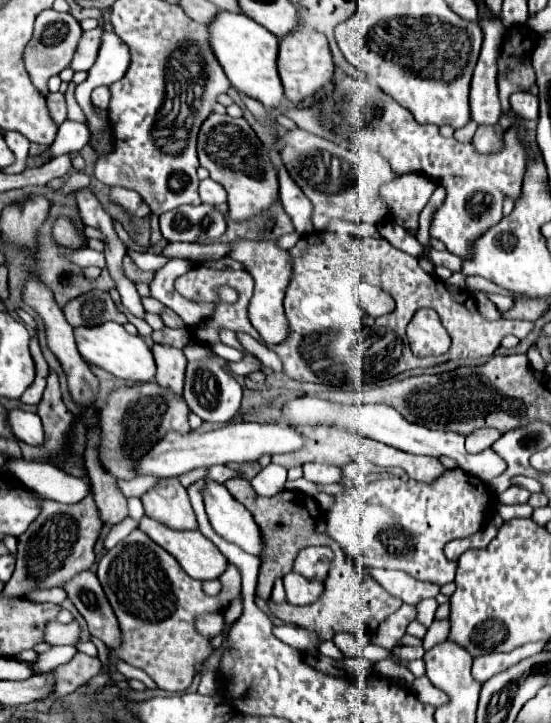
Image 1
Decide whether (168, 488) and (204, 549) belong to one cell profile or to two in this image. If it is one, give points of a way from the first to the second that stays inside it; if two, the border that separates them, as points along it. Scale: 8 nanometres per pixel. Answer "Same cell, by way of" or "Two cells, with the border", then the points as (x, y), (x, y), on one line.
Two cells, with the border (144, 516), (151, 517), (151, 519), (155, 519), (159, 523), (164, 523), (171, 529), (199, 530)

